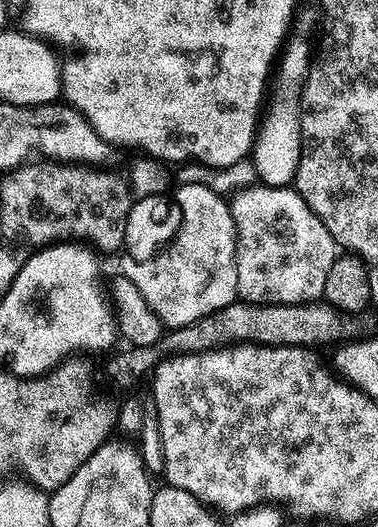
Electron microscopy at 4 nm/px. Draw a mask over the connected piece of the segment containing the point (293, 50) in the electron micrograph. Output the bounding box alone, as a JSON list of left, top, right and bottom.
[251,39,311,188]

